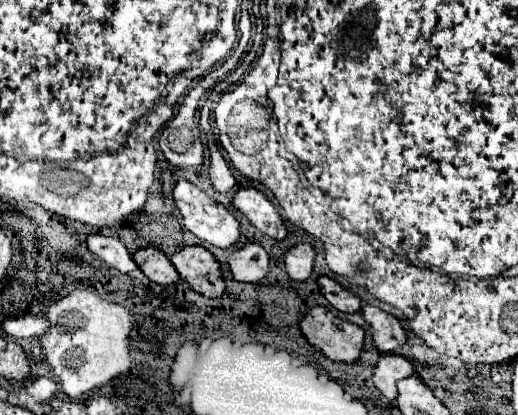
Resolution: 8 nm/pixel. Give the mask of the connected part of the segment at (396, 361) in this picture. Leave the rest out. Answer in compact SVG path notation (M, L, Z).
M385 354L379 358L377 366L375 366L375 376L373 382L375 386L383 392L383 396L389 398L397 398L397 380L413 376L415 374L415 366L399 354Z

